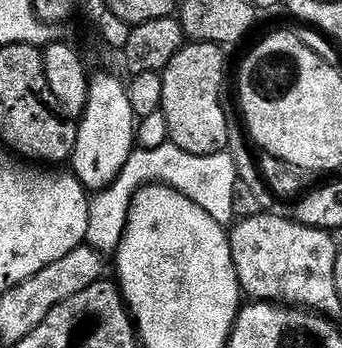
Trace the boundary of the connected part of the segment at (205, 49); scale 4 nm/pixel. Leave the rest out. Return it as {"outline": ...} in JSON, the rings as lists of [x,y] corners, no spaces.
{"outline":[[[189,42],[161,72],[161,111],[166,117],[169,140],[192,155],[217,155],[229,148],[228,119],[219,99],[226,89],[224,52],[221,44]]]}

